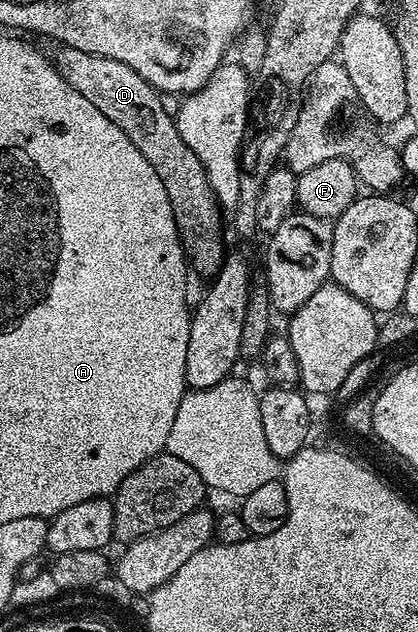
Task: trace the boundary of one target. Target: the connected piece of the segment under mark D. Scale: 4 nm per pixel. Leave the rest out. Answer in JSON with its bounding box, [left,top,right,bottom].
[50,45,226,279]

